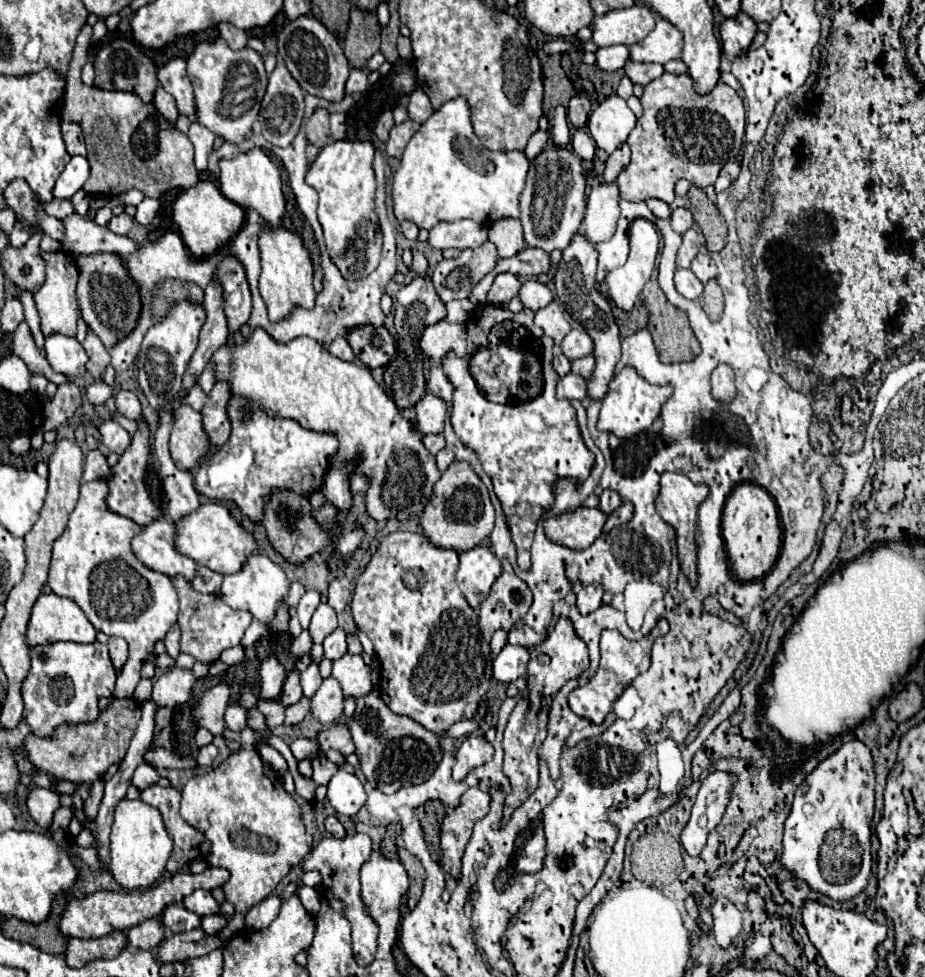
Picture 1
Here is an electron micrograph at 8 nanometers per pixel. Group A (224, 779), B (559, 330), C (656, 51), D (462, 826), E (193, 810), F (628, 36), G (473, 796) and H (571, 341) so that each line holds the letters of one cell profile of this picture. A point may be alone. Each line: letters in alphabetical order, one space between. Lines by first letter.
A E
B
C
D G
F
H

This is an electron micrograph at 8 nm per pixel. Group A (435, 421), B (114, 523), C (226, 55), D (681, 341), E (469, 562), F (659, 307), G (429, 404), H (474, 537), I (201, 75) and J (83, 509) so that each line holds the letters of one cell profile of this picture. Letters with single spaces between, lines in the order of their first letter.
A G
B J
C I
D F
E
H

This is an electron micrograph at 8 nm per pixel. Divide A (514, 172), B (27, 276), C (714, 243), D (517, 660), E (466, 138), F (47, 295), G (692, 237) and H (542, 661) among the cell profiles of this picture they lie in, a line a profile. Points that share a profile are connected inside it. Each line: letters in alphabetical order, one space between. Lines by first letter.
A E
B
C
D
F
G
H

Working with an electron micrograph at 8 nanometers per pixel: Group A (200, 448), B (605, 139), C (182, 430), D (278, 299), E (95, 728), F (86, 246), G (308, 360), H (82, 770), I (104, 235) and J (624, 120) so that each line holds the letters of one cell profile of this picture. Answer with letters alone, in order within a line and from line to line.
A C
B J
D
E H
F I
G

